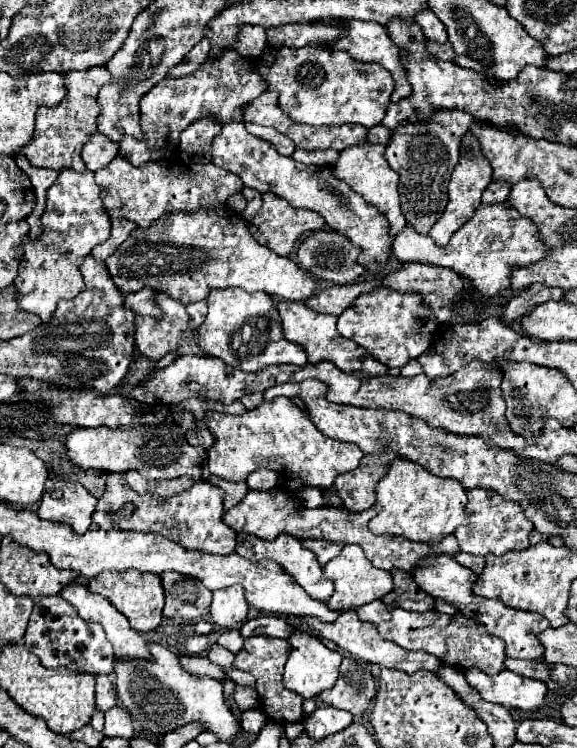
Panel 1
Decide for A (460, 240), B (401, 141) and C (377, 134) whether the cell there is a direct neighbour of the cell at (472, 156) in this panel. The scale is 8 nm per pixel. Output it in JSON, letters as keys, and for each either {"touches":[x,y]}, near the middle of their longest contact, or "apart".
{"A":{"touches":[453,233]},"B":{"touches":[449,182]},"C":"apart"}

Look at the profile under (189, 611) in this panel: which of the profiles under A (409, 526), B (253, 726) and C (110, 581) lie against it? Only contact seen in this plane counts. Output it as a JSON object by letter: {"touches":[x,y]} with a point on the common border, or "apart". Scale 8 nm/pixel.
{"A":"apart","B":"apart","C":{"touches":[163,594]}}

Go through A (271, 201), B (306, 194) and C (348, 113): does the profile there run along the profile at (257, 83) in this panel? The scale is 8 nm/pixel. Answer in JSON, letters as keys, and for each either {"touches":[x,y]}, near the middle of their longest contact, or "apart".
{"A":"apart","B":{"touches":[233,121]},"C":{"touches":[261,75]}}

